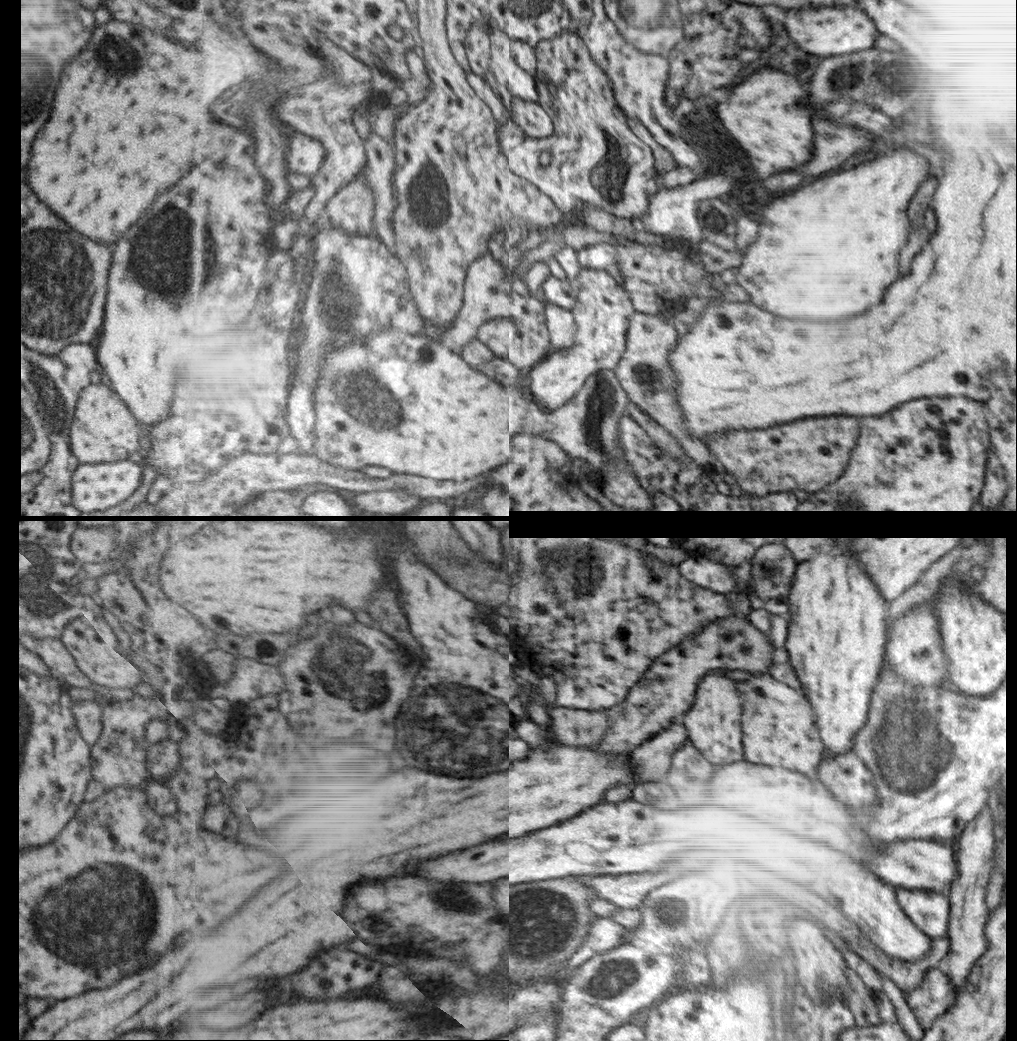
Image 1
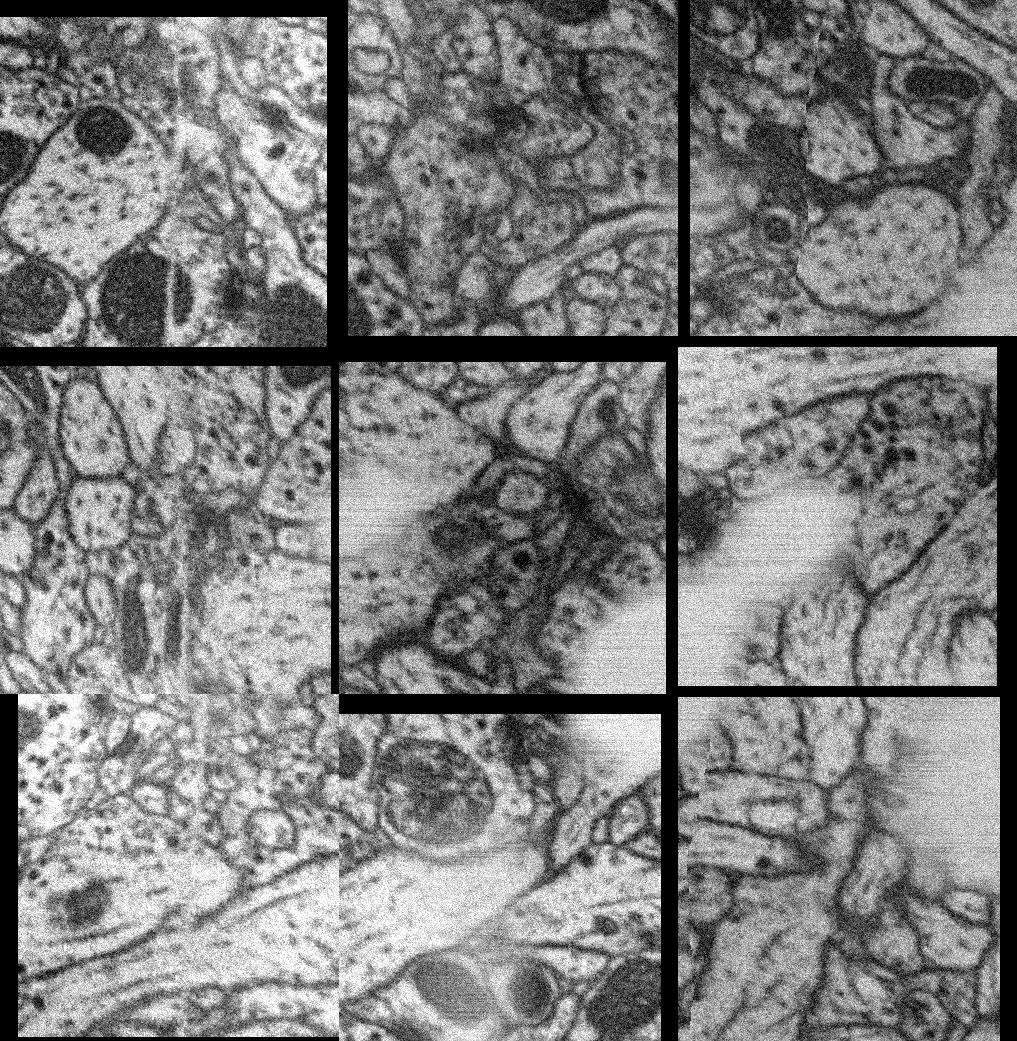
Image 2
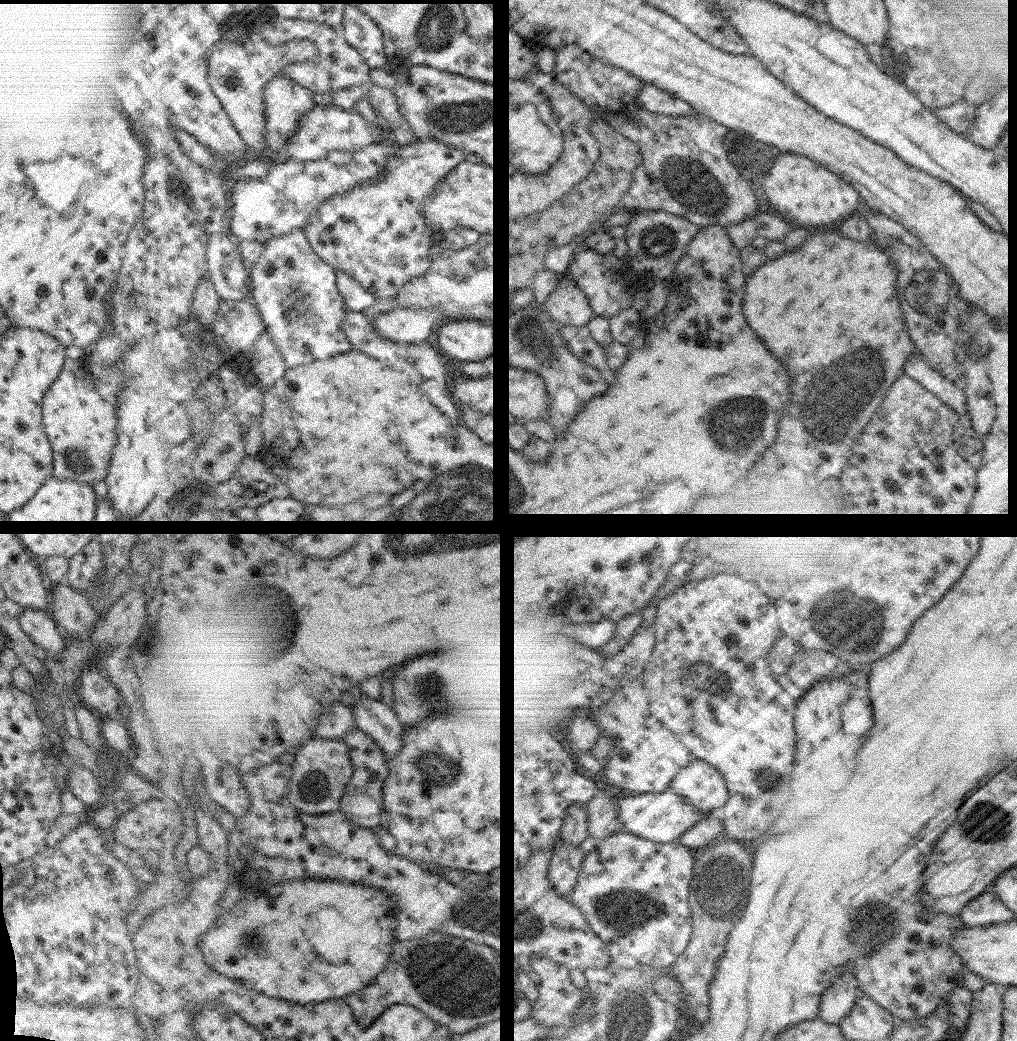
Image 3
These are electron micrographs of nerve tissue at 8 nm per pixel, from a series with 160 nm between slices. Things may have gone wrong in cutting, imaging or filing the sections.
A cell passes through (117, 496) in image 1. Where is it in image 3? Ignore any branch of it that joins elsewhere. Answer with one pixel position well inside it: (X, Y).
(56, 515)

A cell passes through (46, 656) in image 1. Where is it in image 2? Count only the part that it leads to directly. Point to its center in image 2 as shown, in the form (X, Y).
(29, 678)

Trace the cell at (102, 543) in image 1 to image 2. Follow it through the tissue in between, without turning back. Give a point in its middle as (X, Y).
(99, 597)

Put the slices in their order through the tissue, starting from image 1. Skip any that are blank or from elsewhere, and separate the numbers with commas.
1, 2, 3

